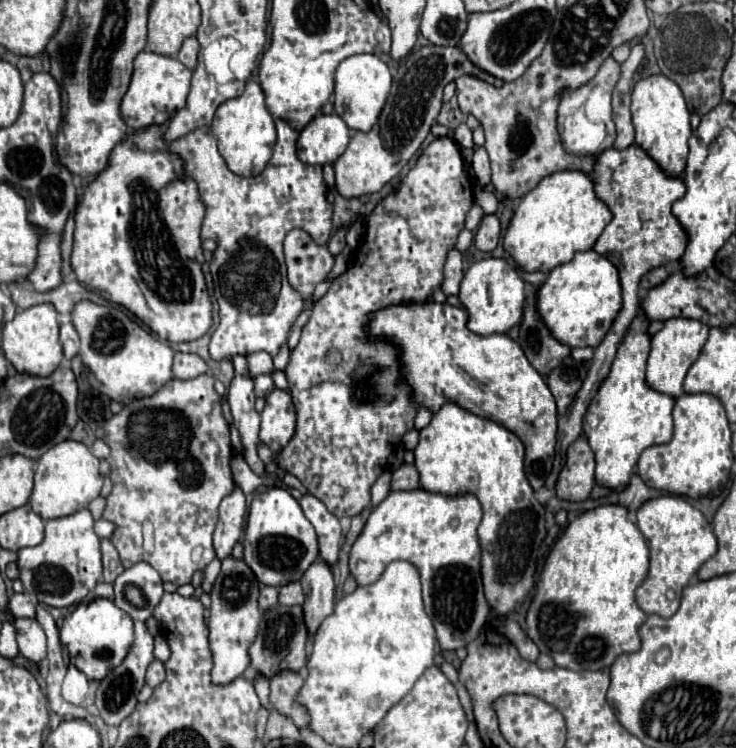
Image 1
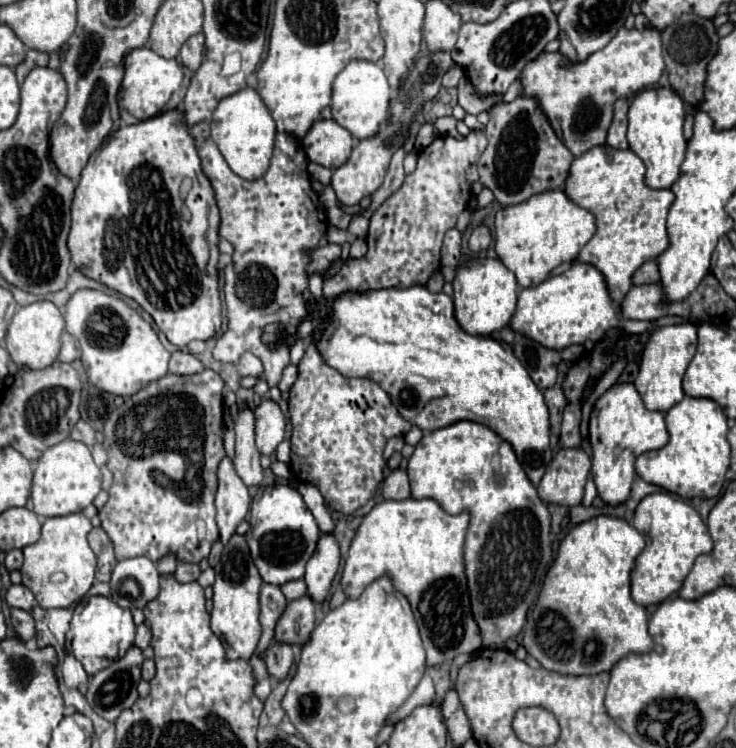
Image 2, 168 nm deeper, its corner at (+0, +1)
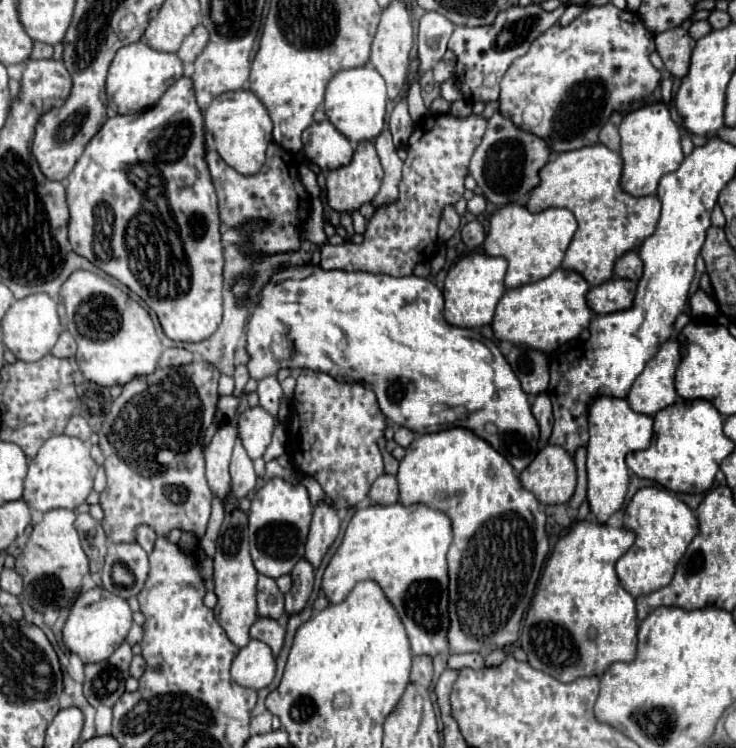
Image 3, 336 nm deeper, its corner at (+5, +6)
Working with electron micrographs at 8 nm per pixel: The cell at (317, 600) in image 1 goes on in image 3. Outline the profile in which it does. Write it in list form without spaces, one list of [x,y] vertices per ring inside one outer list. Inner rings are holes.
[[[325,501],[317,503],[313,509],[313,519],[311,519],[311,529],[309,537],[305,543],[305,559],[311,561],[315,567],[321,563],[323,555],[335,541],[339,533],[339,515],[333,505],[327,505]]]

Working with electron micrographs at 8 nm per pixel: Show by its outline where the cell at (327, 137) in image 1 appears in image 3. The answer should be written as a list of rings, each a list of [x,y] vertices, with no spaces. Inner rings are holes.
[[[329,121],[313,123],[305,129],[303,151],[325,173],[343,167],[353,157],[349,139],[341,135]]]

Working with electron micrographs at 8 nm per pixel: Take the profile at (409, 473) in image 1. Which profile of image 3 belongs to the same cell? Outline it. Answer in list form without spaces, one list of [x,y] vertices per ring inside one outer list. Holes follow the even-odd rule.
[[[381,475],[369,491],[369,499],[373,505],[393,505],[399,501],[399,487],[393,475]]]

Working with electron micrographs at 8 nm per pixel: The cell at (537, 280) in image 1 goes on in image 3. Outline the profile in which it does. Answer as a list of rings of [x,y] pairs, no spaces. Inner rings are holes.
[[[597,143],[591,147],[555,155],[541,169],[537,191],[529,193],[525,207],[533,213],[549,207],[565,207],[577,219],[577,233],[569,243],[562,262],[563,269],[577,271],[591,287],[597,287],[613,277],[615,261],[627,251],[639,249],[641,241],[653,235],[661,211],[655,195],[631,197],[619,187],[623,161],[621,155]]]

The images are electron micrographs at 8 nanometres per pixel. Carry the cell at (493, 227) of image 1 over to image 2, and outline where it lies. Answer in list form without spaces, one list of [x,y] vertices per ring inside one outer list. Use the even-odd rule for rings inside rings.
[[[482,224],[482,226],[474,228],[474,232],[472,232],[472,236],[470,236],[470,250],[472,250],[472,252],[486,250],[490,242],[492,242],[492,234],[490,234],[488,226]]]

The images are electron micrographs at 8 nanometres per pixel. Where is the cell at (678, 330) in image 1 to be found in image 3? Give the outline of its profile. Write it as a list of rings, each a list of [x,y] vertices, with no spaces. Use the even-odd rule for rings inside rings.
[[[665,341],[633,381],[627,395],[629,407],[637,413],[653,417],[657,411],[673,405],[677,401],[673,379],[679,361],[679,343]]]

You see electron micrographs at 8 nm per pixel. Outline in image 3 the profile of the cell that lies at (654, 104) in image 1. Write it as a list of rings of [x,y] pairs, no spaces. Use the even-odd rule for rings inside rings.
[[[663,103],[645,105],[637,111],[631,111],[623,117],[619,125],[621,135],[621,159],[623,159],[623,173],[621,173],[621,189],[633,197],[647,197],[655,195],[659,179],[667,173],[677,171],[683,163],[683,151],[679,143],[679,127],[671,119],[669,109]]]

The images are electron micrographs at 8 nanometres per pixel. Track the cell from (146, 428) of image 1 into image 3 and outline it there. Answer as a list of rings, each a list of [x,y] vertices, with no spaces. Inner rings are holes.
[[[193,361],[181,367],[169,367],[169,369],[157,369],[151,375],[141,375],[135,377],[133,381],[129,381],[123,387],[123,393],[113,401],[109,413],[103,419],[103,427],[99,431],[99,447],[105,455],[105,473],[107,473],[107,489],[101,493],[101,507],[105,511],[105,519],[103,519],[103,529],[107,533],[107,537],[113,543],[131,543],[135,541],[135,527],[145,523],[149,527],[155,529],[157,535],[169,535],[171,529],[183,529],[183,531],[195,531],[197,537],[203,537],[207,521],[209,521],[209,513],[211,513],[211,489],[207,485],[205,479],[205,457],[201,453],[201,441],[205,437],[207,425],[211,425],[211,419],[215,415],[215,407],[217,407],[217,381],[219,381],[219,371],[215,365],[207,363],[207,361]]]

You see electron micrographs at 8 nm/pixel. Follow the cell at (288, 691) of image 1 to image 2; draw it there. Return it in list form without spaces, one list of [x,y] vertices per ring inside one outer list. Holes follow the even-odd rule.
[[[272,644],[266,652],[266,668],[274,680],[284,680],[294,664],[294,650],[288,644]]]

